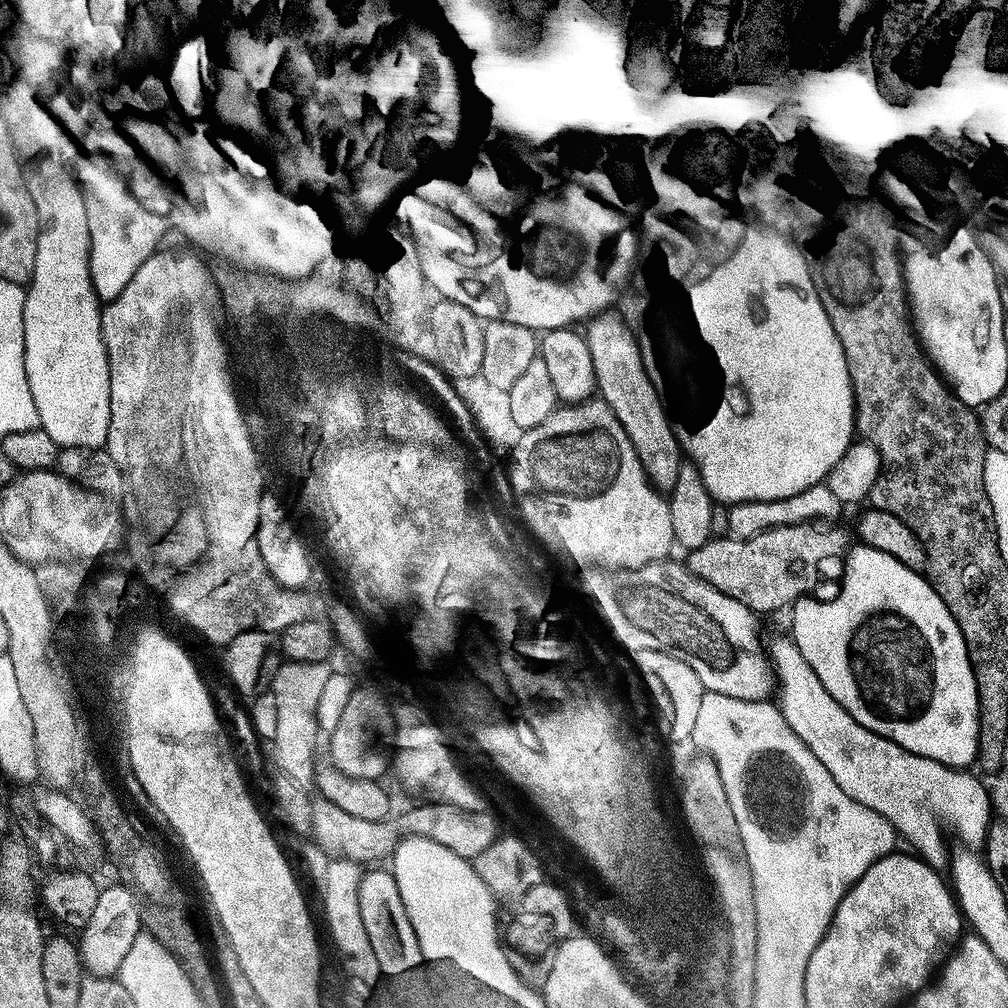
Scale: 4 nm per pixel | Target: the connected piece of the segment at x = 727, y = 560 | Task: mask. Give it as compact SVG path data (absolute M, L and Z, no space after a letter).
M809 522L807 524L792 524L771 528L762 534L756 534L749 540L713 539L704 545L687 553L686 567L690 574L694 574L702 582L714 586L722 594L734 598L734 602L742 602L757 614L770 614L778 609L778 606L795 604L797 600L807 597L812 588L812 579L816 576L816 567L823 560L832 560L835 556L843 557L849 551L848 532L836 522Z

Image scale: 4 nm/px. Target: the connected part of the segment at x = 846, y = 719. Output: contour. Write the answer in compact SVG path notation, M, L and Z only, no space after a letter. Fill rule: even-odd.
M777 635L775 639L772 645L767 645L766 652L774 669L778 696L780 692L779 719L785 720L790 730L802 738L810 754L826 766L830 778L842 786L846 795L886 818L903 839L912 843L924 863L937 870L943 869L950 857L940 837L940 820L945 820L964 839L961 841L965 845L985 843L989 825L994 820L994 809L989 789L986 784L984 788L975 771L951 768L942 762L922 758L874 734L874 730L866 730L866 726L859 724L828 693L826 686L822 686L818 674L814 674L810 662L802 658L796 643L787 635Z

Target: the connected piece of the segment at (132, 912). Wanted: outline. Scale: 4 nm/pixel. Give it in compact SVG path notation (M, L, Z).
M120 884L101 887L94 914L90 914L90 922L84 924L78 937L83 967L98 976L119 973L122 958L126 958L130 946L134 946L134 938L142 931L138 897L131 887Z

